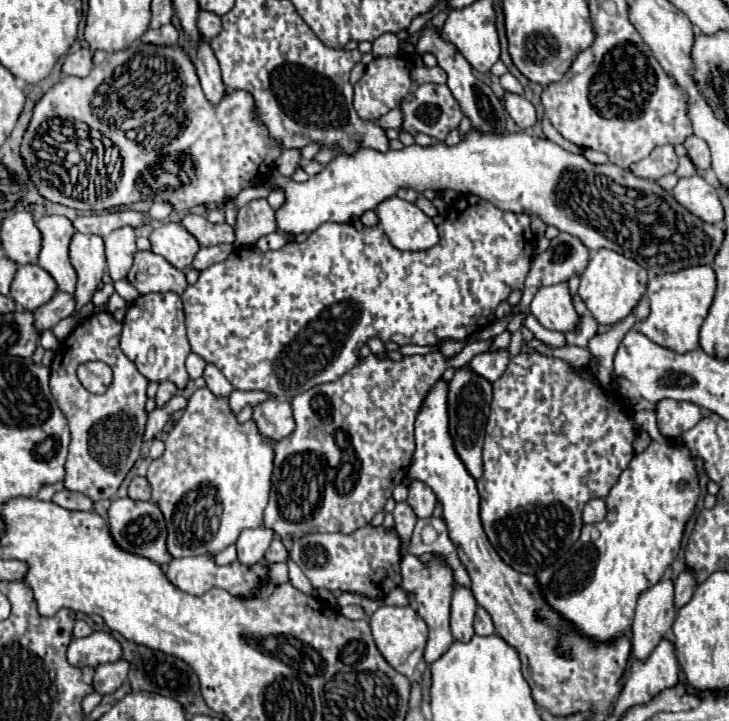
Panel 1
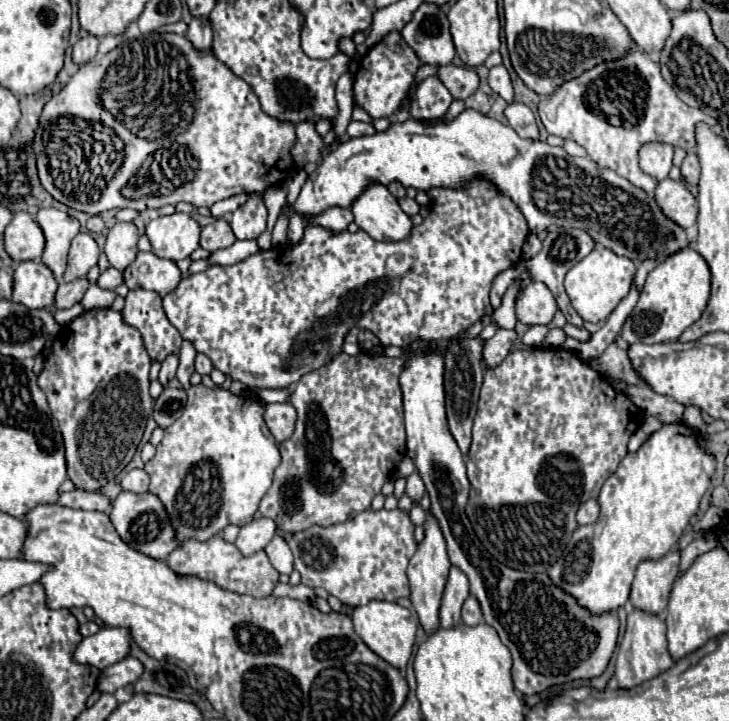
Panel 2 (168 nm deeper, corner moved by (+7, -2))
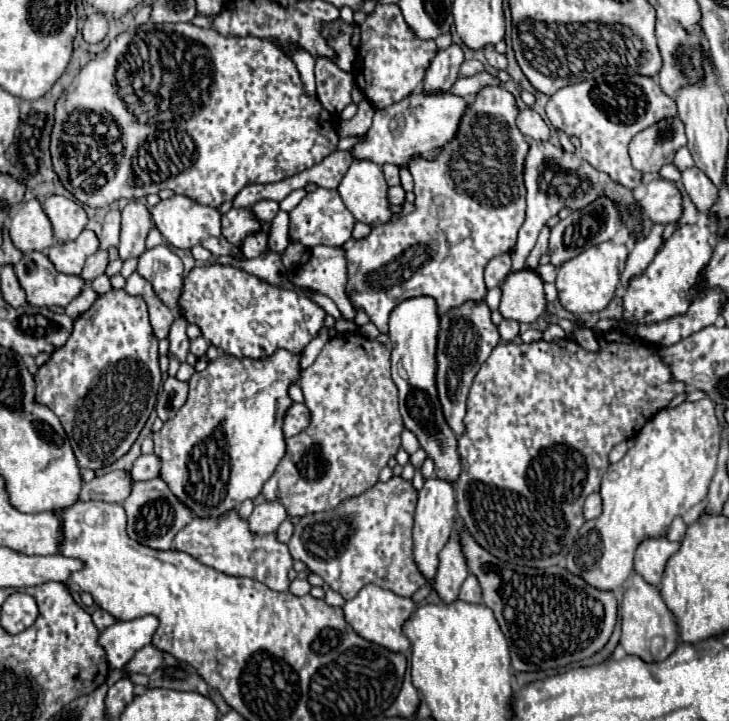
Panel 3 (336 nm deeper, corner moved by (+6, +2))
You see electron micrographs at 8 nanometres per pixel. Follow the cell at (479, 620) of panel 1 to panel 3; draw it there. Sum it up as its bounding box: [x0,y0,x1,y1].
[459,575,481,603]

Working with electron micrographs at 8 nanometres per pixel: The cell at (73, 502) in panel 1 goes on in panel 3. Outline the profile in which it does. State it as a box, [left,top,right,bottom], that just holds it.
[79,471,131,503]

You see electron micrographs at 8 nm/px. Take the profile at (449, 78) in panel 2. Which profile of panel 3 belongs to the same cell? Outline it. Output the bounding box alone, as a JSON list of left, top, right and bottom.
[461,59,483,77]

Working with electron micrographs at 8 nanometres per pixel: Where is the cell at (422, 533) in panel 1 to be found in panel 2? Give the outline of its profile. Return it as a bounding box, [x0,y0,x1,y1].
[410,501,424,541]

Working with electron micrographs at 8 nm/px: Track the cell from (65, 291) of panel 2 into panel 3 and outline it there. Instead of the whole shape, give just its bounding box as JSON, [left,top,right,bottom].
[81,251,107,283]

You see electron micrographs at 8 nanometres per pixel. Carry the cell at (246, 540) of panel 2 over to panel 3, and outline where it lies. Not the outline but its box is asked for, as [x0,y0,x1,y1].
[249,503,287,535]

